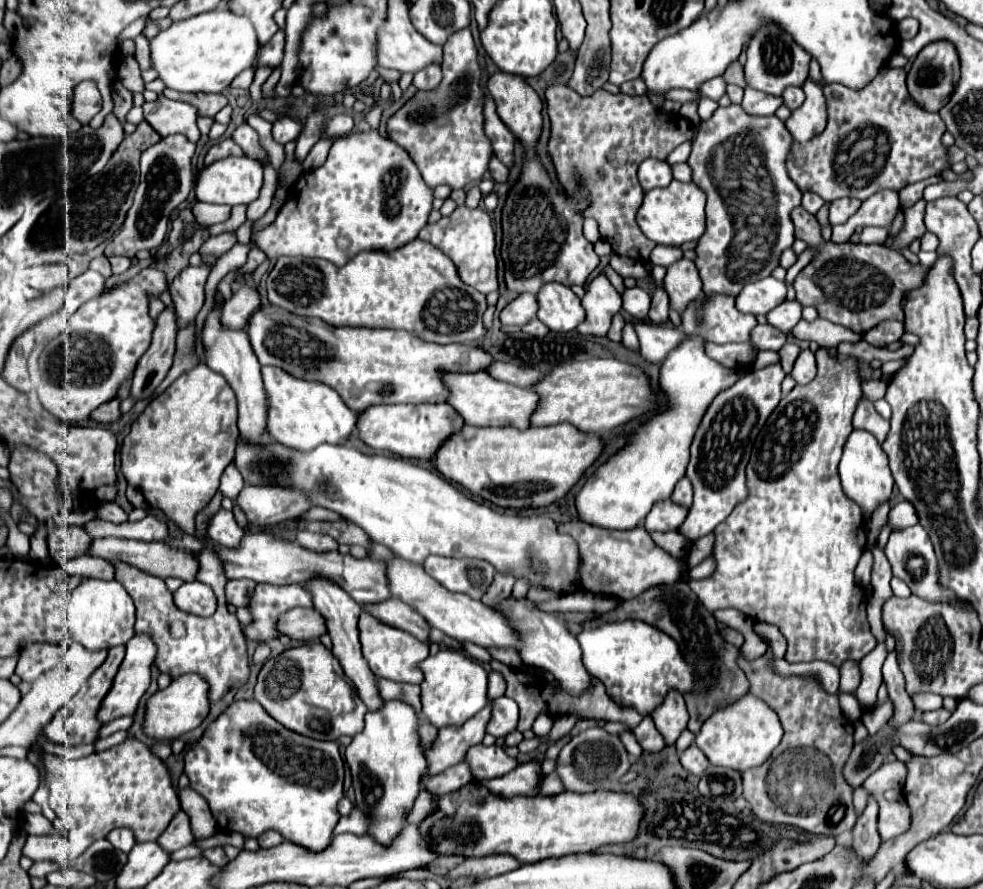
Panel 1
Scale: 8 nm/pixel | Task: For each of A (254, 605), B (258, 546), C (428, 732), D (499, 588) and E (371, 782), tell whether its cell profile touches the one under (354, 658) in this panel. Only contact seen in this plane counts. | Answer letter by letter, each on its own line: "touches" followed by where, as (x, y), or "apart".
A: touches (310, 594)
B: touches (338, 585)
C: apart
D: apart
E: touches (377, 709)

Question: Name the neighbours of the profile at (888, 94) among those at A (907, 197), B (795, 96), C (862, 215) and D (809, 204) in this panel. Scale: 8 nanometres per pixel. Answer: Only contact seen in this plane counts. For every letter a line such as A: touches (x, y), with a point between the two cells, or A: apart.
A: touches (917, 181)
B: apart
C: touches (881, 190)
D: touches (816, 195)

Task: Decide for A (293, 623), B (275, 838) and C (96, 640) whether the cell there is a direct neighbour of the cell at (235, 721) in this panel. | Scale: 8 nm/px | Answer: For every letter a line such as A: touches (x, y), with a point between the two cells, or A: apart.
A: apart
B: touches (273, 830)
C: apart

